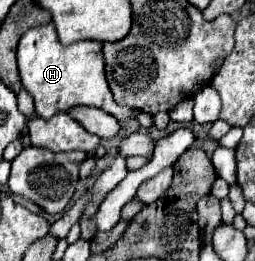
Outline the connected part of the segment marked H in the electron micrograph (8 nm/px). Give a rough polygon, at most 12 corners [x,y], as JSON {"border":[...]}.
{"border":[[54,25],[18,43],[36,115],[76,105],[138,119],[106,83],[102,45],[60,45]]}

